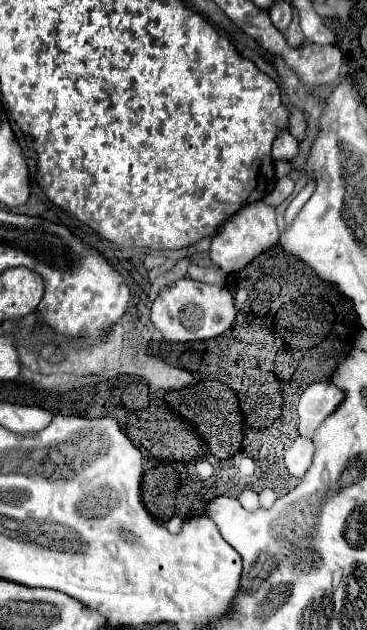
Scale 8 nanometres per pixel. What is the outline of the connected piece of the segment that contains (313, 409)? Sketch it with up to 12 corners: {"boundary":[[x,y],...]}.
{"boundary":[[330,381],[312,382],[300,394],[298,429],[314,429],[342,402]]}

